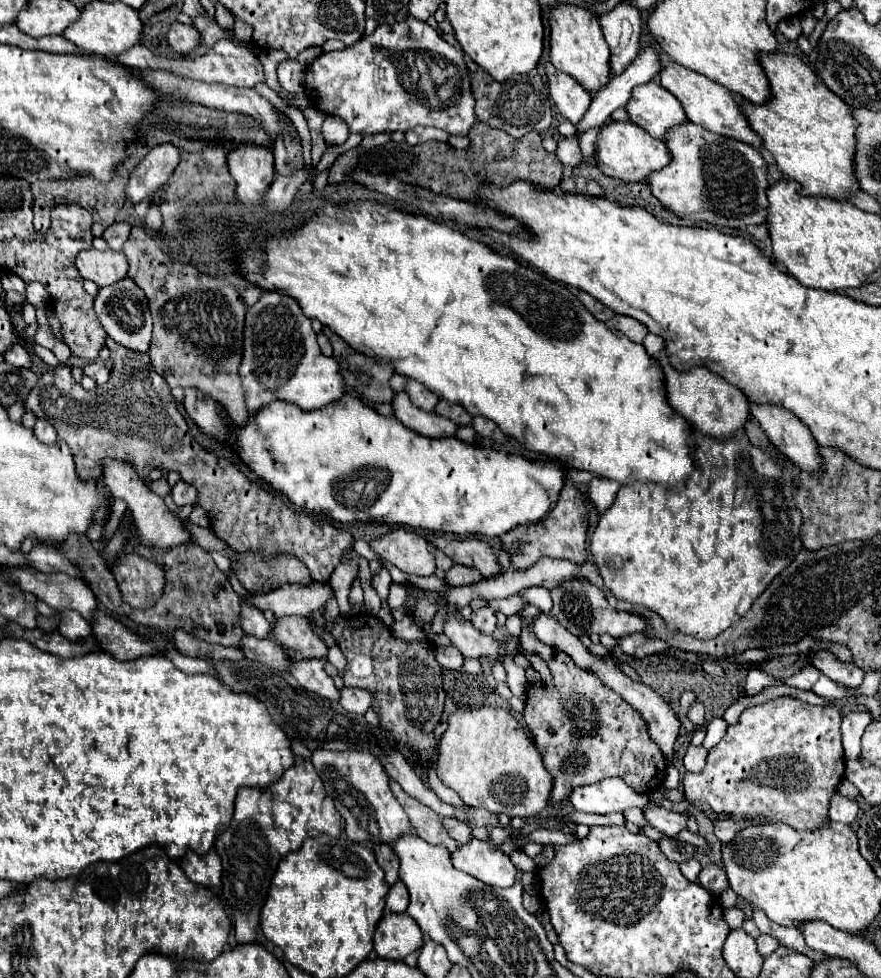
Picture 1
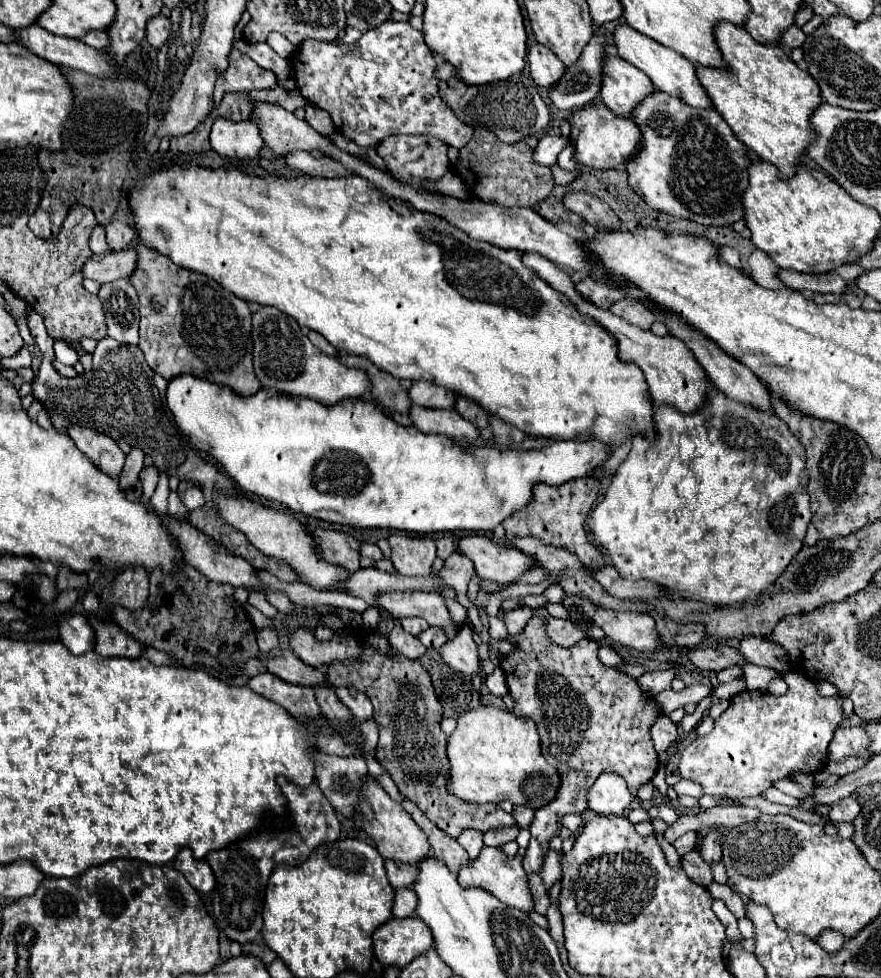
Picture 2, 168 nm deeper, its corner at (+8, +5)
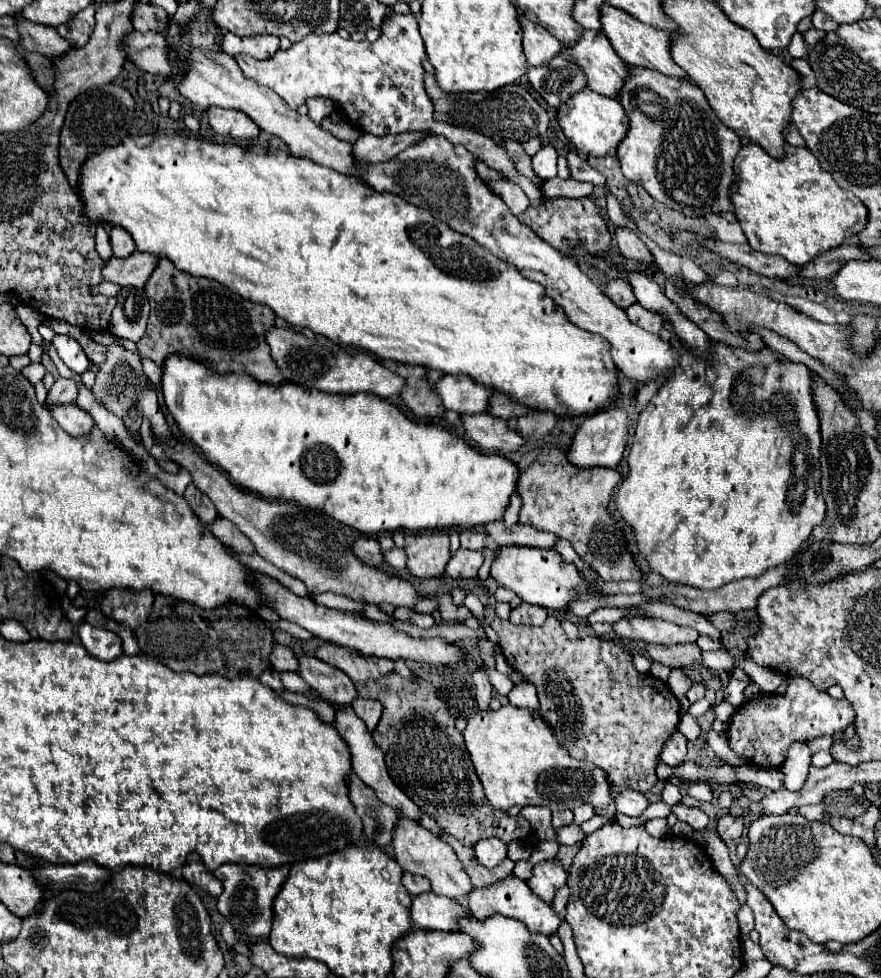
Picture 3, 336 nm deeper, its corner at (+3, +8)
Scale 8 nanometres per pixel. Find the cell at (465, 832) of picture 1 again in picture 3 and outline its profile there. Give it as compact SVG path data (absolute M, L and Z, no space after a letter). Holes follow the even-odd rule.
M480 839L476 845L474 845L474 853L476 853L476 859L486 865L486 867L494 867L498 865L504 857L506 857L506 843L500 841L500 839Z

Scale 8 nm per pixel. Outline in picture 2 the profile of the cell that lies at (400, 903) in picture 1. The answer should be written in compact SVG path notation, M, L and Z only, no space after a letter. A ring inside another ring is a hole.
M401 888L395 892L393 916L409 918L409 916L413 916L415 908L417 908L417 894L413 894L413 888Z

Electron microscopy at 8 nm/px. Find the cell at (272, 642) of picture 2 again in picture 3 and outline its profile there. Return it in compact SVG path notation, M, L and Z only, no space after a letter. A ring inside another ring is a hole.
M276 643L272 653L270 653L270 663L276 671L298 671L298 659L294 651L286 645Z

